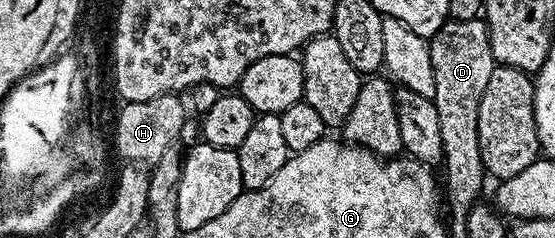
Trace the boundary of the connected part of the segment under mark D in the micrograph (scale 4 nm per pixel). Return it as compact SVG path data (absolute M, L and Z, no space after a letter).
M482 18L461 21L451 19L443 24L443 28L429 41L431 44L431 60L433 61L433 77L437 81L435 90L435 104L437 105L437 118L441 121L441 145L443 146L443 179L447 182L445 187L445 203L451 206L451 215L455 221L466 220L471 208L480 202L483 191L485 172L481 161L481 141L477 133L477 117L481 109L481 97L485 93L485 85L489 76L493 74L496 61L489 45L489 33L486 22Z

